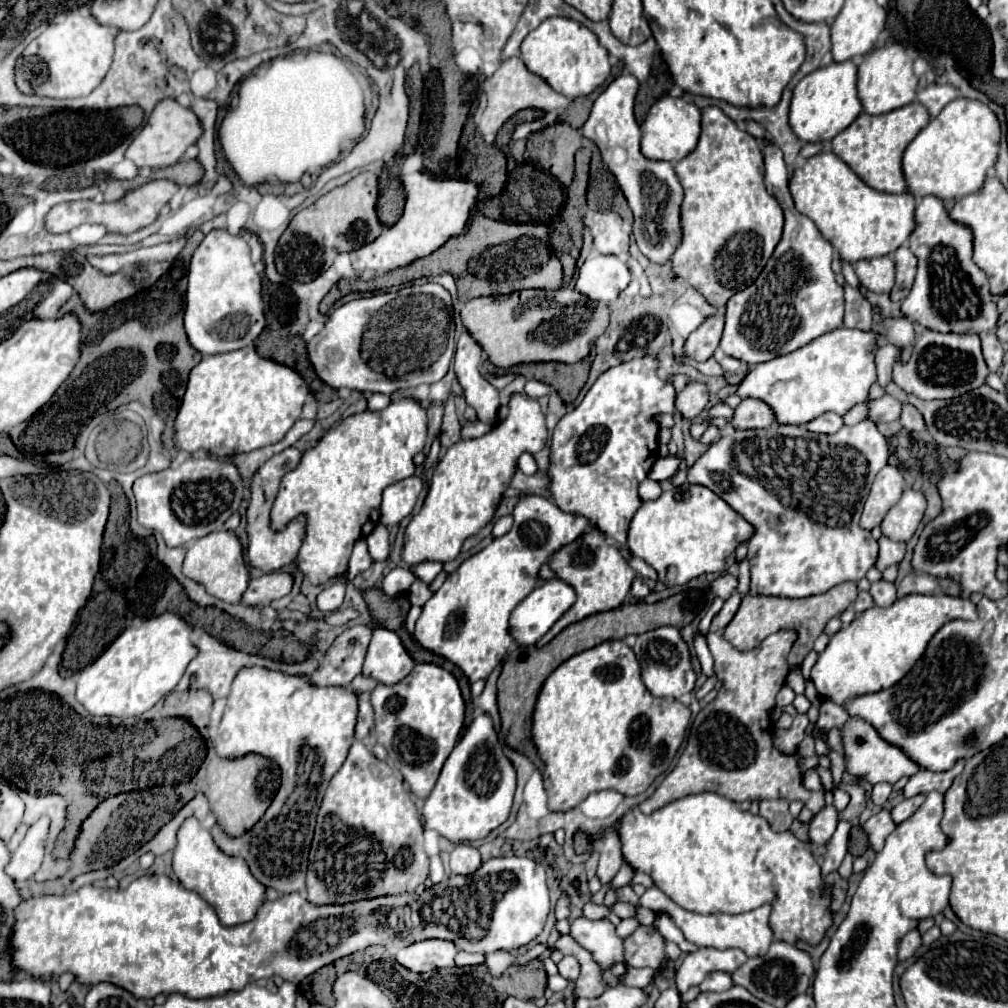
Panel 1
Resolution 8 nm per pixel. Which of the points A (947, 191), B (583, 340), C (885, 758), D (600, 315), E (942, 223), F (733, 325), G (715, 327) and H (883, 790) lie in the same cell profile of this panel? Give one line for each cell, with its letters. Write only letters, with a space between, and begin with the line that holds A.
A
B D
C
E
F
G
H

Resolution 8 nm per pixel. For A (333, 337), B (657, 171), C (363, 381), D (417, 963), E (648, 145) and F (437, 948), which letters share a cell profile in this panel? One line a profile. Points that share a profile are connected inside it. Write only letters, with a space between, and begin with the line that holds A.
A C
B
D F
E

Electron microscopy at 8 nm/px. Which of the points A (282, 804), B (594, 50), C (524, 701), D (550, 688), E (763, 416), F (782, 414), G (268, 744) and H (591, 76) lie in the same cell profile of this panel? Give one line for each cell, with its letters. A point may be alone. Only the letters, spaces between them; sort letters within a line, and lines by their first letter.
A G
B H
C
D
E
F

